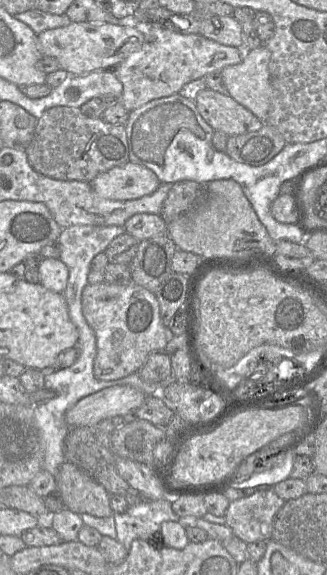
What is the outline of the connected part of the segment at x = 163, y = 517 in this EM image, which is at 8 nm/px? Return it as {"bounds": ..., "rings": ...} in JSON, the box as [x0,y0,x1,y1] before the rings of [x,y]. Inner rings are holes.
{"bounds":[112,498,179,549],"rings":[[[169,498],[129,506],[123,513],[112,514],[115,521],[116,537],[127,549],[135,539],[144,541],[160,538],[160,526],[163,522],[178,522],[179,516],[174,513]]]}

